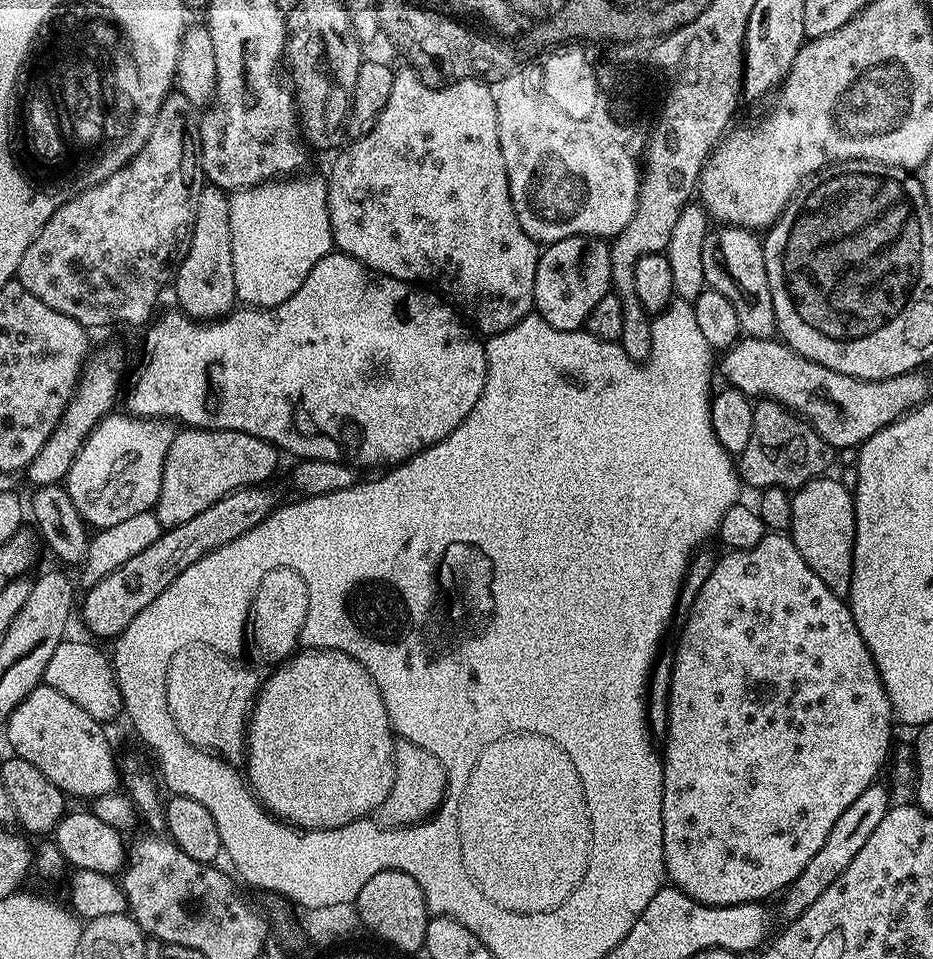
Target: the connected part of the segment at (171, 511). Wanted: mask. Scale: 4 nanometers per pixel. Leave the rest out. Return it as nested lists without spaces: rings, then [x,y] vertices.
[[[185,427],[175,433],[173,444],[165,456],[161,490],[154,507],[154,515],[156,514],[157,518],[164,523],[165,529],[178,526],[182,522],[190,522],[190,518],[202,514],[202,510],[208,509],[209,506],[214,506],[218,498],[226,498],[226,494],[239,488],[251,488],[271,481],[268,479],[275,474],[280,459],[282,456],[276,445],[257,436],[251,436],[245,432],[222,432],[215,428]]]

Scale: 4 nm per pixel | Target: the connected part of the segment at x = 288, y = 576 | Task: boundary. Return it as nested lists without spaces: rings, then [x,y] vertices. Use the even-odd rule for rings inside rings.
[[[288,567],[270,570],[252,596],[245,628],[246,650],[258,662],[277,665],[286,660],[299,643],[306,612],[309,610],[309,590],[305,579]]]

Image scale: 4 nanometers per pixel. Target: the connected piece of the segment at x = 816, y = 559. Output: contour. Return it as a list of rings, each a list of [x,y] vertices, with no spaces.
[[[817,478],[801,488],[795,489],[792,500],[792,529],[790,535],[794,546],[798,546],[798,554],[806,558],[806,566],[830,586],[830,590],[836,596],[847,597],[852,581],[852,555],[854,554],[854,538],[856,537],[856,506],[853,493],[844,484],[829,478]]]

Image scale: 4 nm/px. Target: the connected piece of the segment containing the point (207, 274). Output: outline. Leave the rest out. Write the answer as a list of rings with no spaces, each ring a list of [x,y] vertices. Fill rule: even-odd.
[[[205,183],[198,194],[198,210],[194,218],[194,234],[190,238],[190,250],[184,255],[174,277],[176,300],[179,311],[191,320],[211,322],[227,316],[237,307],[236,287],[234,286],[234,254],[230,238],[230,196],[216,184]]]

